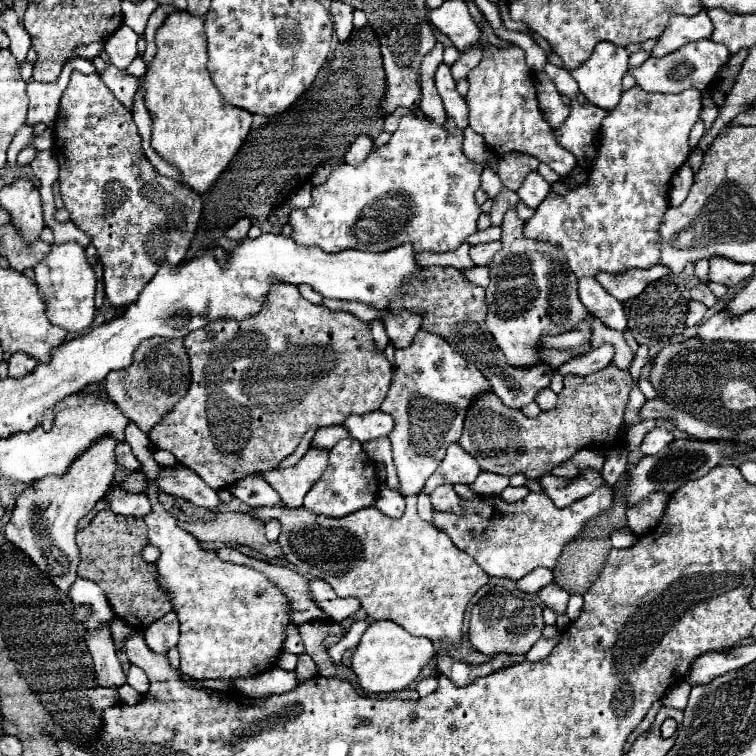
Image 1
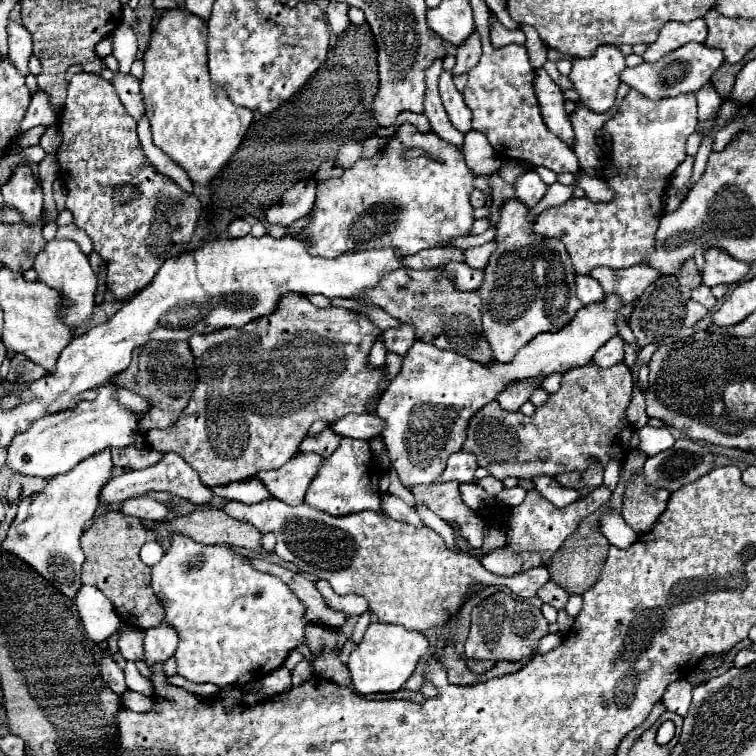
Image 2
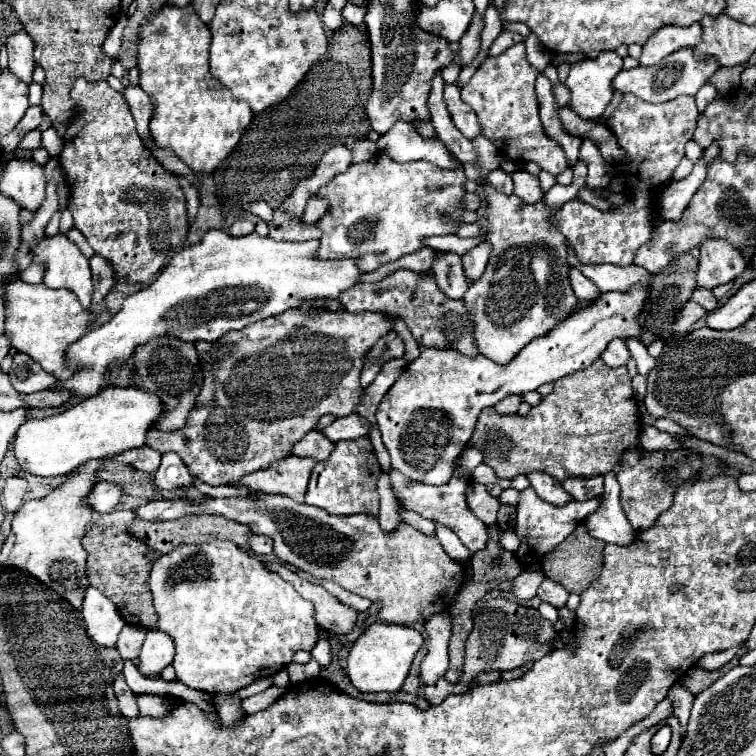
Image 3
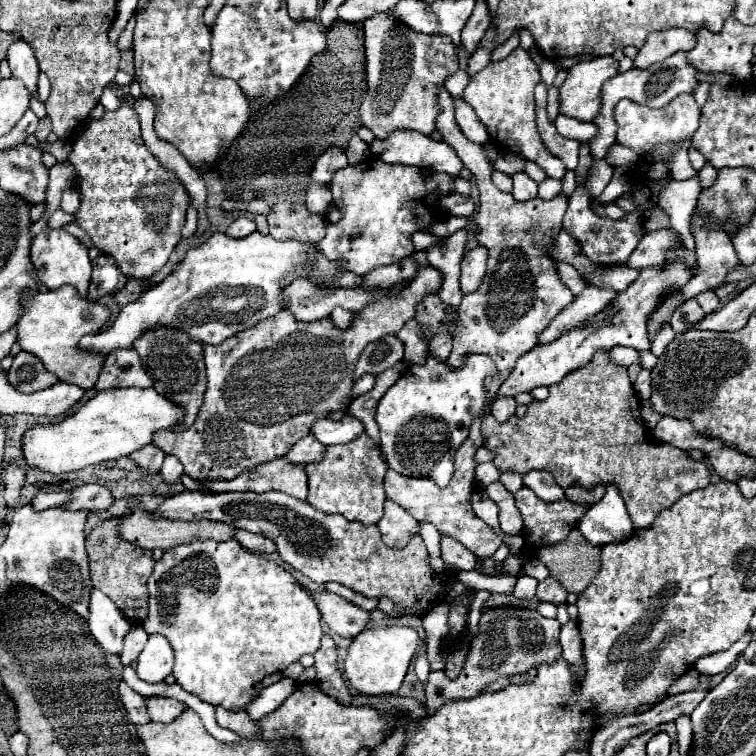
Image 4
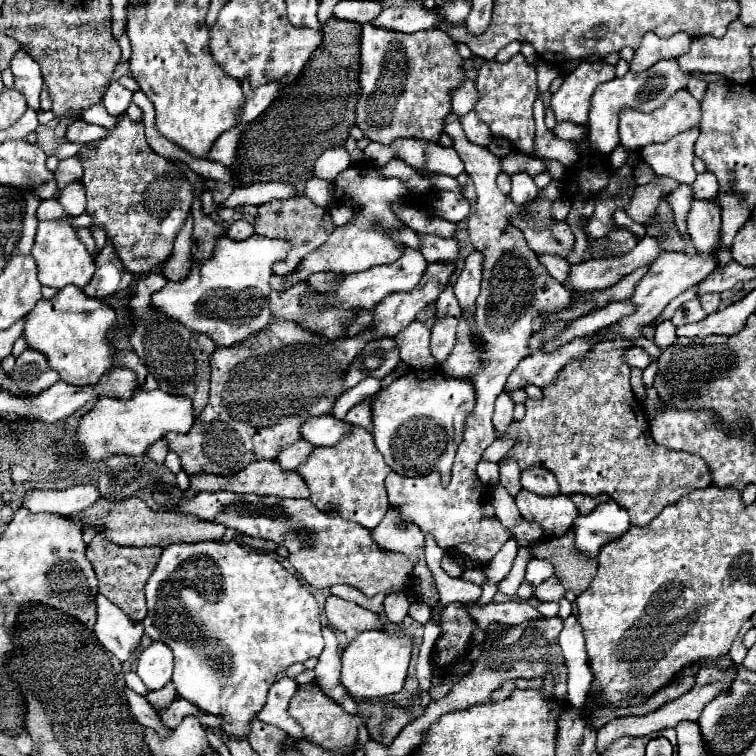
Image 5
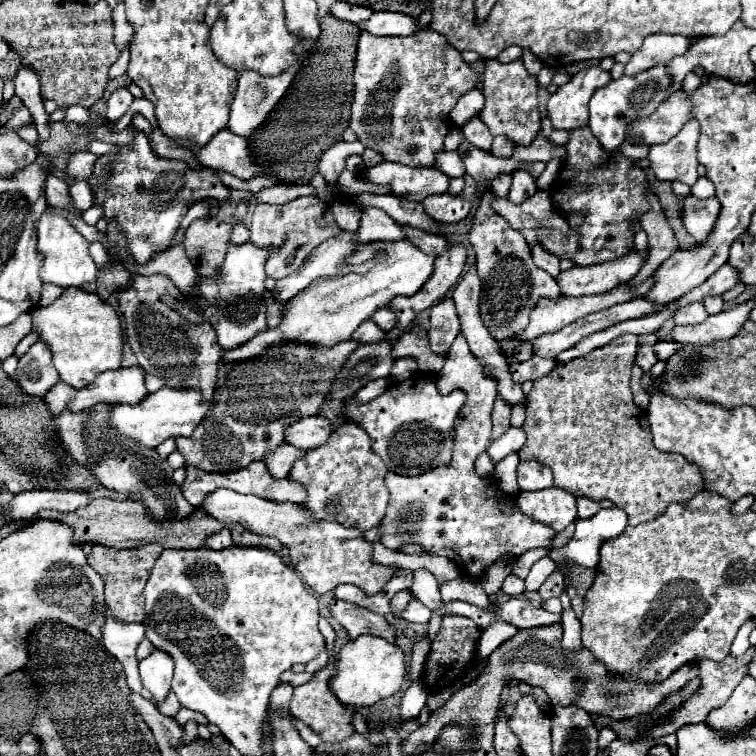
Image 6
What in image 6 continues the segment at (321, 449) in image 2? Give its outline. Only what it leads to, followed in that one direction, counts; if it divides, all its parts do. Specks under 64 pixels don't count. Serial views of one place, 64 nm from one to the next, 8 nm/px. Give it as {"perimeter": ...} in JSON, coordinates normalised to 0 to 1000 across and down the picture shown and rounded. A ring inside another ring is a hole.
{"perimeter":[[[373,587],[365,598],[360,598],[360,603],[352,603],[349,611],[354,614],[354,622],[360,622],[360,627],[365,632],[376,632],[384,619],[389,616],[392,608],[402,606],[405,595],[397,595],[397,593],[386,593],[386,587]]]}

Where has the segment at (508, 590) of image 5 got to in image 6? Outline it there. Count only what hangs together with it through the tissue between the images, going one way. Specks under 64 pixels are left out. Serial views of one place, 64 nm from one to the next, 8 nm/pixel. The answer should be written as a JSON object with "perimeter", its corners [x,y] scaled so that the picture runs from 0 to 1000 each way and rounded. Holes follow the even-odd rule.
{"perimeter":[[[676,758],[667,767],[664,782],[675,790],[684,790],[694,782],[693,769]],[[672,780],[675,780],[675,783],[672,783]]]}

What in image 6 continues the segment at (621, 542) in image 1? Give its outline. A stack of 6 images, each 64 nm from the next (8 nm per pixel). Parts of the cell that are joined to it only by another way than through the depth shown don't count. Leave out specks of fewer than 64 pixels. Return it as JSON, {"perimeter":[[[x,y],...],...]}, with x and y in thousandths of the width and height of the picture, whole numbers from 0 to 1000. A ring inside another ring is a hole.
{"perimeter":[[[820,672],[794,675],[783,685],[765,685],[762,688],[762,704],[759,712],[741,728],[730,730],[735,746],[743,743],[762,743],[767,749],[786,751],[791,746],[791,728],[799,720],[799,714],[810,714],[812,709],[820,709],[831,693],[831,683]]]}

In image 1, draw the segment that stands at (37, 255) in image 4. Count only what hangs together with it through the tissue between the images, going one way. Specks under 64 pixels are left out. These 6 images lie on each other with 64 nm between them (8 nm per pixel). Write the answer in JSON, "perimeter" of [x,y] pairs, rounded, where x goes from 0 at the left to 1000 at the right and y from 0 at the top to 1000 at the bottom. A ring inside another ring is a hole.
{"perimeter":[[[69,323],[69,333],[45,354],[48,376],[61,402],[61,418],[69,429],[85,434],[87,439],[111,439],[122,431],[127,405],[124,405],[124,381],[127,362],[114,344],[111,328],[103,323]]]}

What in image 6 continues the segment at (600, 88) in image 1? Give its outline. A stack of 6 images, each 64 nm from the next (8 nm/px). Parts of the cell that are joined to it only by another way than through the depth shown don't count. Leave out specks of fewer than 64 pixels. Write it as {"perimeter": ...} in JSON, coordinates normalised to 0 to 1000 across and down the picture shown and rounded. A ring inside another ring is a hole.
{"perimeter":[[[780,87],[767,93],[743,111],[725,132],[725,153],[733,169],[770,169],[778,164],[778,135],[788,116],[802,114],[810,106],[804,93]]]}

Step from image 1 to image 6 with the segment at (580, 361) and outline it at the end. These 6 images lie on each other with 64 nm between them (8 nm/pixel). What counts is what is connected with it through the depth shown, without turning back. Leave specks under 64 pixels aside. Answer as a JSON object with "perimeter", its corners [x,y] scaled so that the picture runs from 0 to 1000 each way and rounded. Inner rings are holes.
{"perimeter":[[[847,458],[841,466],[841,474],[839,474],[839,481],[847,484],[852,492],[857,492],[865,479],[868,479],[868,468],[865,468],[862,458]]]}

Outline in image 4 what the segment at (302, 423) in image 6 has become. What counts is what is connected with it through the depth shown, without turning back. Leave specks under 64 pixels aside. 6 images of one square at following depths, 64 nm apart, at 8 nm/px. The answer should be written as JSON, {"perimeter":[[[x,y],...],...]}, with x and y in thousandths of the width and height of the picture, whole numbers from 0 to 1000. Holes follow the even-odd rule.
{"perimeter":[[[455,548],[452,556],[437,556],[437,553],[418,556],[418,561],[413,563],[413,574],[431,590],[466,585],[479,571],[481,571],[481,561],[463,548]]]}

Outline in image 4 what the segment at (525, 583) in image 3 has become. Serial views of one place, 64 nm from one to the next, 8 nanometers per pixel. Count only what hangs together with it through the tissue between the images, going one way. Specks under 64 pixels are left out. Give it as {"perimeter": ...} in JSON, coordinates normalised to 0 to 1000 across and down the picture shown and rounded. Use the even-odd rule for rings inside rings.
{"perimeter":[[[690,759],[685,767],[683,767],[683,791],[690,791],[690,794],[701,794],[706,791],[706,780],[709,780],[712,770],[704,767],[704,762],[696,762]]]}

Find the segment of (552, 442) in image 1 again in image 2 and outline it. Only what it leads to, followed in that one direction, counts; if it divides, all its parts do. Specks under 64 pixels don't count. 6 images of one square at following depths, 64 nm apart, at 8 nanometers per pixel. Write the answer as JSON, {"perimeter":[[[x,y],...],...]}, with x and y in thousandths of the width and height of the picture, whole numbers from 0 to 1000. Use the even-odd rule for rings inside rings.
{"perimeter":[[[783,481],[757,487],[746,492],[741,516],[730,521],[730,529],[714,537],[706,550],[693,550],[690,545],[672,545],[659,534],[659,529],[651,529],[643,537],[638,537],[635,545],[630,545],[630,550],[622,553],[611,595],[624,598],[632,608],[632,616],[643,619],[653,632],[661,635],[672,630],[706,632],[714,627],[735,630],[751,622],[772,622],[783,614],[783,608],[794,608],[796,614],[802,614],[804,603],[820,603],[820,608],[825,611],[828,601],[833,598],[831,582],[839,569],[839,563],[825,553],[825,542],[833,532],[833,519],[836,519],[836,497],[833,487],[825,481],[815,481],[810,487],[788,487]],[[825,566],[828,566],[828,593],[823,593]]]}

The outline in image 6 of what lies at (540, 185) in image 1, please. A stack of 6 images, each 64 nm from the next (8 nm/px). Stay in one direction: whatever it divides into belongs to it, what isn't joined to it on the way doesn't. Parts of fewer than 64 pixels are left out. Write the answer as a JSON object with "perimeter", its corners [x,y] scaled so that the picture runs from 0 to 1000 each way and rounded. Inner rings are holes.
{"perimeter":[[[690,225],[677,228],[677,249],[675,249],[675,257],[672,257],[672,265],[677,270],[690,270],[704,257],[709,257],[709,251],[712,251],[709,238],[698,228],[690,228]]]}

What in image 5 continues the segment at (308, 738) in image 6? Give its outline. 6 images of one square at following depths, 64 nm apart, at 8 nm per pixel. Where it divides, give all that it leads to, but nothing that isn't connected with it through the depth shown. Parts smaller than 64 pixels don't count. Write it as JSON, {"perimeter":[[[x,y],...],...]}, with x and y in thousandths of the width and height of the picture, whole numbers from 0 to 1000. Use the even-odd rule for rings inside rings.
{"perimeter":[[[376,894],[373,899],[362,902],[360,910],[354,913],[352,931],[341,942],[341,952],[352,955],[352,958],[362,958],[362,960],[373,963],[376,968],[381,968],[384,974],[402,976],[402,968],[397,968],[397,958],[392,958],[392,952],[381,950],[381,944],[378,944],[381,929],[389,921],[389,915],[392,915],[389,897]]]}

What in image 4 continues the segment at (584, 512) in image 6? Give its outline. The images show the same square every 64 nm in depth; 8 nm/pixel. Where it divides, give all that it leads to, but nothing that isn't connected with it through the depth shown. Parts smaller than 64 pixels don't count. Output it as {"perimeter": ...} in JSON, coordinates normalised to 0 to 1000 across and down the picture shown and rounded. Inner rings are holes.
{"perimeter":[[[754,643],[749,646],[749,659],[757,664],[767,664],[767,667],[788,667],[796,656],[799,656],[802,646],[799,643],[786,643],[783,648],[772,646],[772,643]]]}

